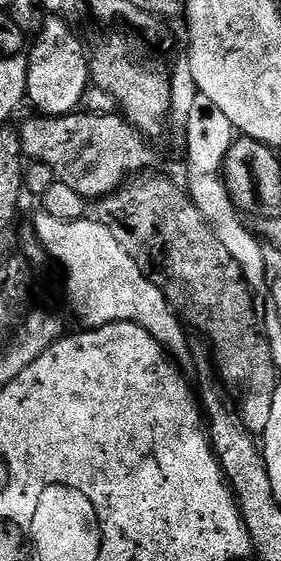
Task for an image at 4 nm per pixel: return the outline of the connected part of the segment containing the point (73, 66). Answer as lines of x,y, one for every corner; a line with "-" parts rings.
58,17
48,18
47,24
41,29
39,35
34,36
29,47
27,59
27,98
28,104
36,107
38,114
43,117
58,117
61,115
73,115
80,110
91,83
91,69
89,55
85,50
85,44
73,30
72,24

